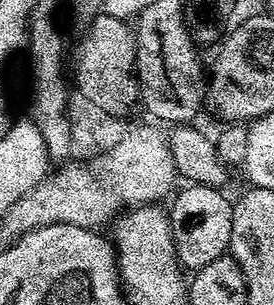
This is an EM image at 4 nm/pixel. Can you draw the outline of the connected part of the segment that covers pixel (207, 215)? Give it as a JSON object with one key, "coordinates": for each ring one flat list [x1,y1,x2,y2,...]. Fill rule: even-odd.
{"coordinates":[[193,183,183,187,187,188,180,187,170,201,173,246,175,257,184,269,198,270,201,266,209,266,216,258,228,255,233,234,233,204,222,196,224,193,220,189]]}

